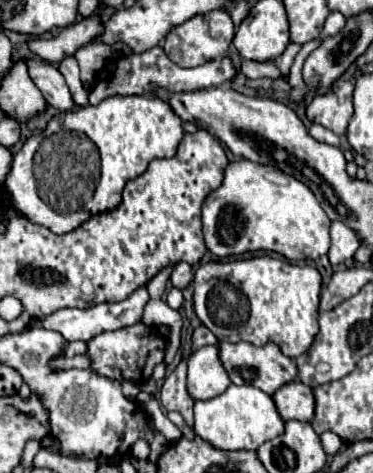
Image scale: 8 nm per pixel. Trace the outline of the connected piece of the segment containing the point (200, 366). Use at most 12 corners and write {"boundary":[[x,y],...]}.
{"boundary":[[219,346],[189,356],[187,390],[195,400],[223,394],[231,380]]}

